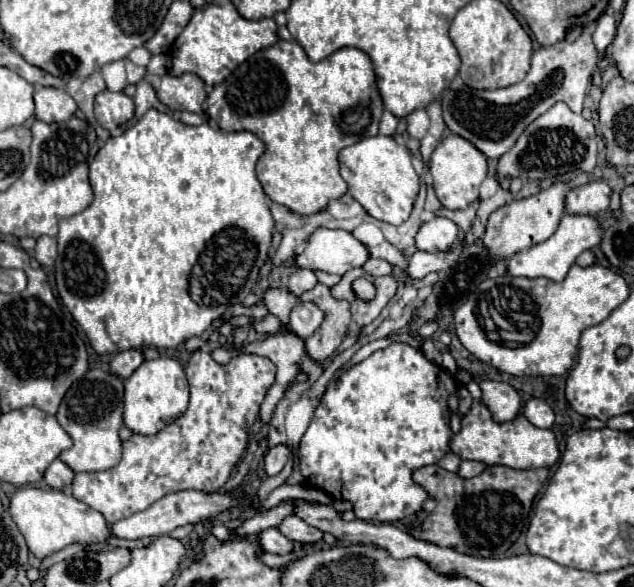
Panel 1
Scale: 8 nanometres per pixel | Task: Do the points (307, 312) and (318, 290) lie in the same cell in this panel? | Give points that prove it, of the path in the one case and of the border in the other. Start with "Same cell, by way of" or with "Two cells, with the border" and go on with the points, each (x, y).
Two cells, with the border (300, 302), (316, 303), (324, 313), (323, 322), (319, 325), (319, 328), (315, 329), (315, 332), (304, 342)

